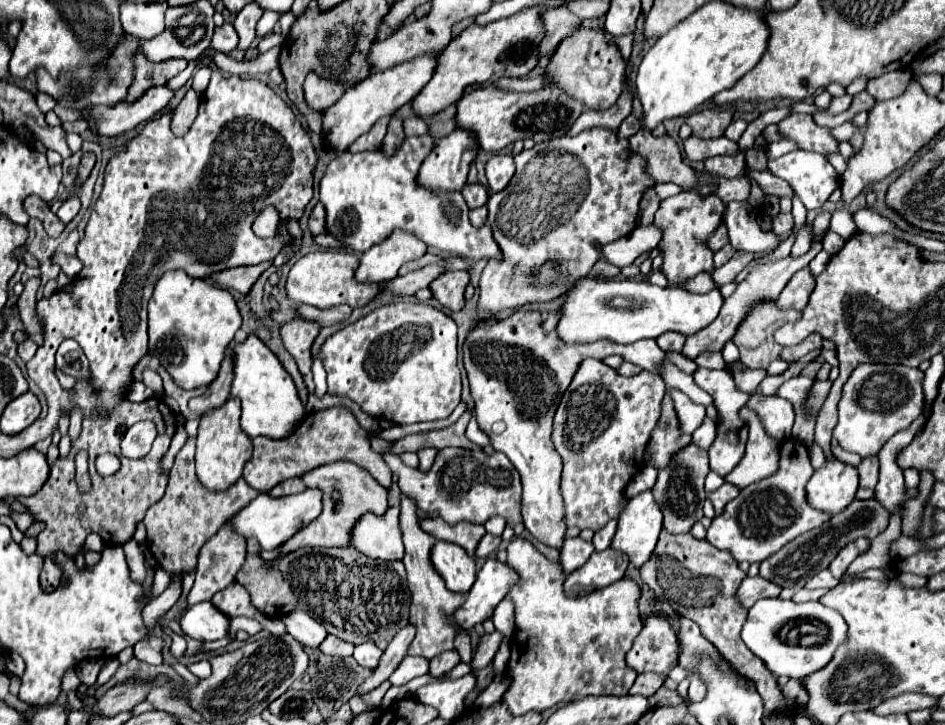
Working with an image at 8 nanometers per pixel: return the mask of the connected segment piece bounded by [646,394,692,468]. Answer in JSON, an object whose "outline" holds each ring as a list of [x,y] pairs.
{"outline":[[[666,394],[662,400],[662,412],[660,412],[658,426],[654,428],[650,442],[646,446],[646,464],[664,468],[670,464],[670,458],[690,442],[692,438],[680,432],[672,398]]]}

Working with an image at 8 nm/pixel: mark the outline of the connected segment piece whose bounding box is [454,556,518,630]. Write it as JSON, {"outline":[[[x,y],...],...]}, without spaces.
{"outline":[[[490,556],[484,562],[482,570],[476,574],[474,586],[470,588],[470,592],[466,592],[464,604],[458,610],[454,610],[456,624],[466,630],[472,630],[474,624],[488,620],[498,602],[508,592],[510,584],[516,580],[518,576],[512,568]]]}

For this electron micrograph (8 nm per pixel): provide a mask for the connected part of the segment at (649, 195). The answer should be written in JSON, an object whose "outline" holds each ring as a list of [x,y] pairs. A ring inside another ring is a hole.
{"outline":[[[646,188],[646,194],[642,196],[642,206],[638,212],[636,226],[648,226],[654,218],[654,212],[658,210],[658,206],[660,206],[660,198],[656,196],[654,188]]]}

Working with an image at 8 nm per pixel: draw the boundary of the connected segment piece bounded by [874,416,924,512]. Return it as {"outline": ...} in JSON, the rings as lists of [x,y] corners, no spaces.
{"outline":[[[920,416],[910,430],[902,430],[898,432],[894,438],[890,438],[886,442],[886,446],[878,452],[878,462],[880,462],[880,482],[876,484],[876,496],[886,510],[894,512],[900,510],[902,504],[906,502],[904,496],[904,476],[902,476],[902,468],[896,464],[898,454],[914,440],[914,434],[918,432],[918,428],[924,424],[924,416]]]}

